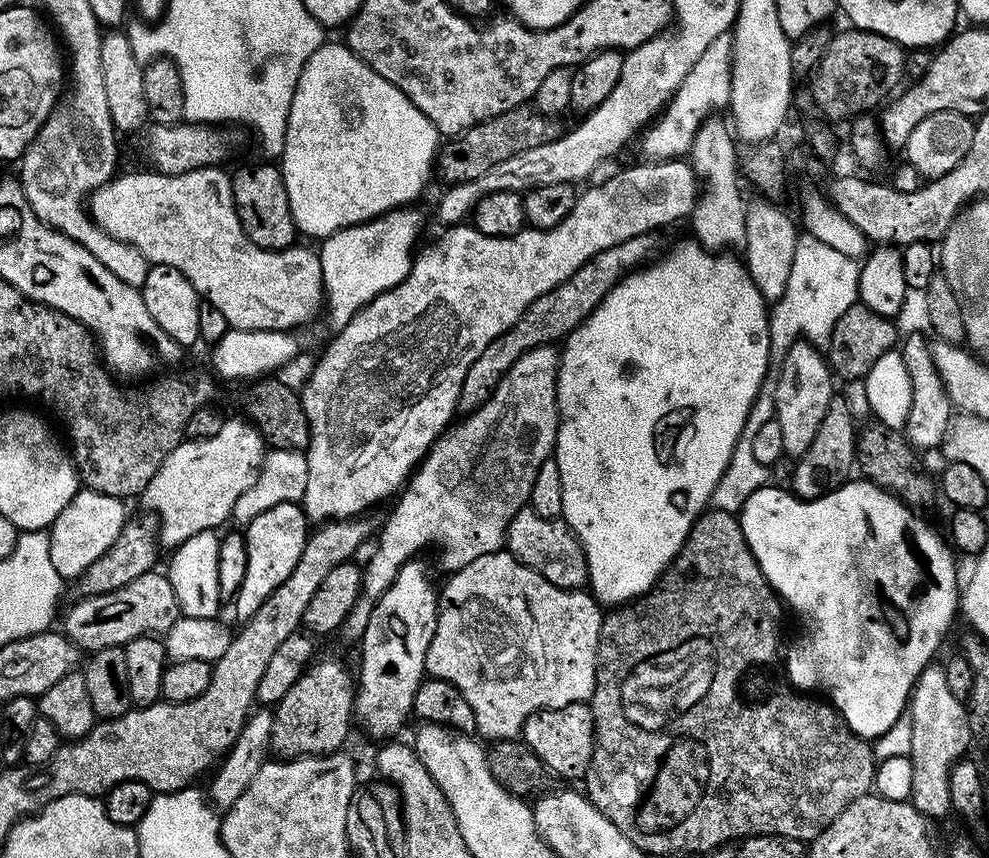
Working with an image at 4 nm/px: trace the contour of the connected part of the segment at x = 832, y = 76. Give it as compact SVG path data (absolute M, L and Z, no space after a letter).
M848 26L845 29L845 32L837 31L833 35L810 76L812 100L825 112L823 115L829 121L847 121L853 114L871 113L875 104L883 105L889 99L888 91L904 76L906 52L901 45L865 28Z

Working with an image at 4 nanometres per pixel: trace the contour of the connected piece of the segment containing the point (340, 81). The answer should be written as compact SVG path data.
M325 42L321 44L314 54L306 62L302 74L298 78L298 86L294 90L294 98L290 102L290 114L286 122L286 138L284 139L284 155L279 157L278 167L281 174L284 175L286 182L286 194L290 198L290 214L296 223L297 233L308 236L320 236L327 238L333 236L335 232L341 232L344 228L349 228L355 224L365 224L368 220L374 220L377 216L382 216L394 208L402 208L416 202L416 199L424 192L424 187L428 184L428 179L434 176L434 165L436 163L436 154L438 151L438 133L435 126L398 90L398 86L391 84L382 74L378 74L362 58L358 58L349 50L347 43L331 44Z

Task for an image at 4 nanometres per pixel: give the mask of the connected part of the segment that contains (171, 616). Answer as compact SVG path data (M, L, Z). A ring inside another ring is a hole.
M160 570L142 574L142 578L134 578L134 582L126 582L126 586L118 586L114 590L103 592L100 596L86 596L77 601L77 604L64 616L62 631L77 648L88 654L103 648L121 647L139 636L166 634L182 615L180 606L176 603L172 584L168 581L167 575Z

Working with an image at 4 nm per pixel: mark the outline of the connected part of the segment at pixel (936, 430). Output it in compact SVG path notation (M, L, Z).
M912 332L905 340L903 337L898 348L902 362L906 362L906 374L910 374L910 414L906 418L902 431L913 449L934 448L936 450L941 447L944 437L948 434L949 425L954 419L954 409L942 386L938 366L934 366L932 344L929 337L925 336L920 332Z

